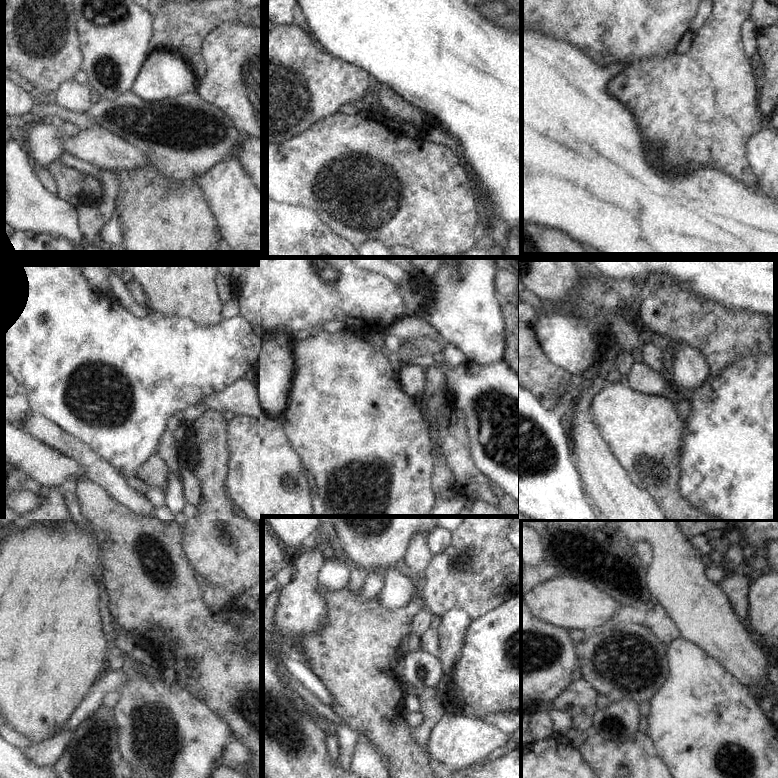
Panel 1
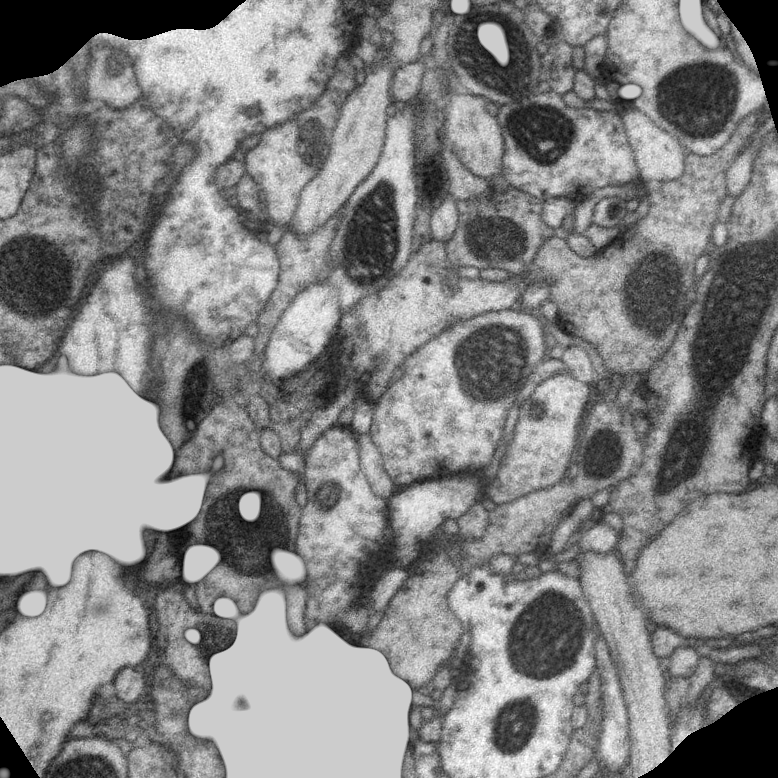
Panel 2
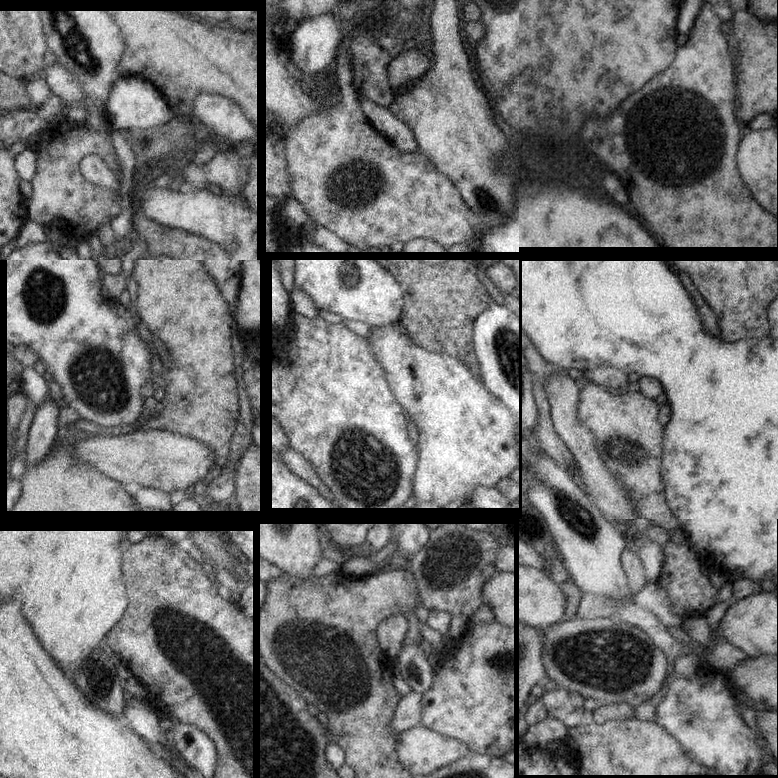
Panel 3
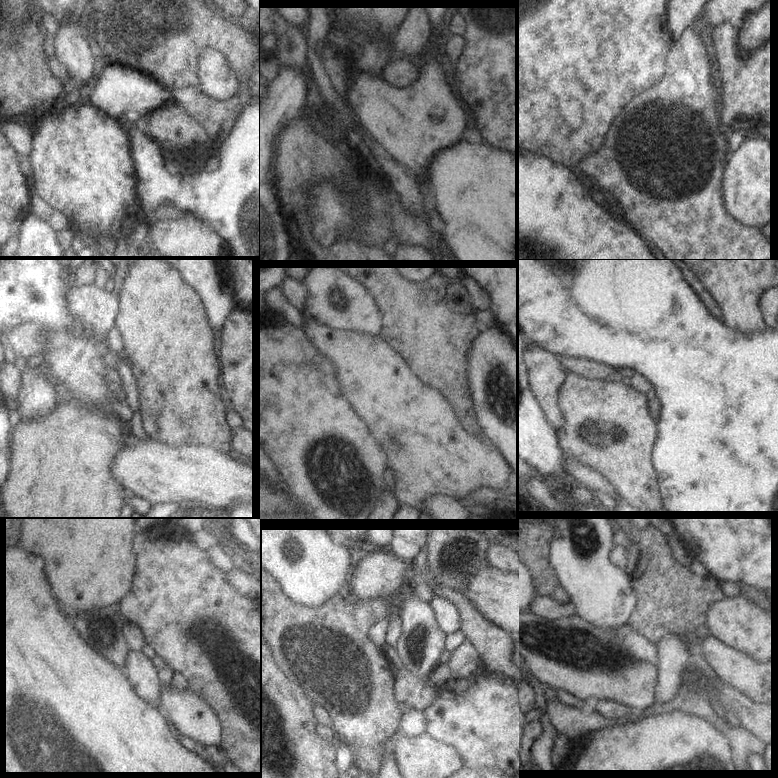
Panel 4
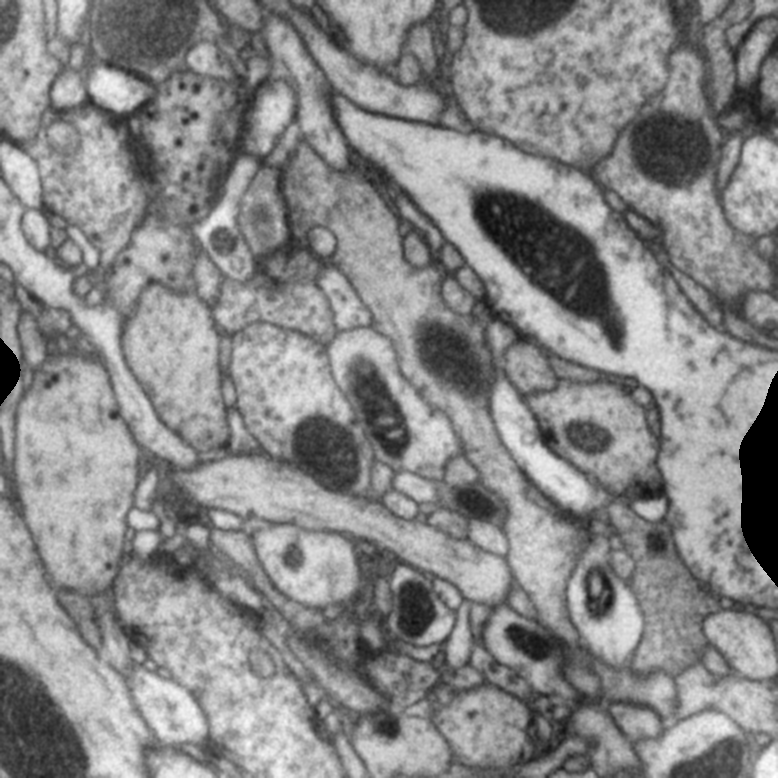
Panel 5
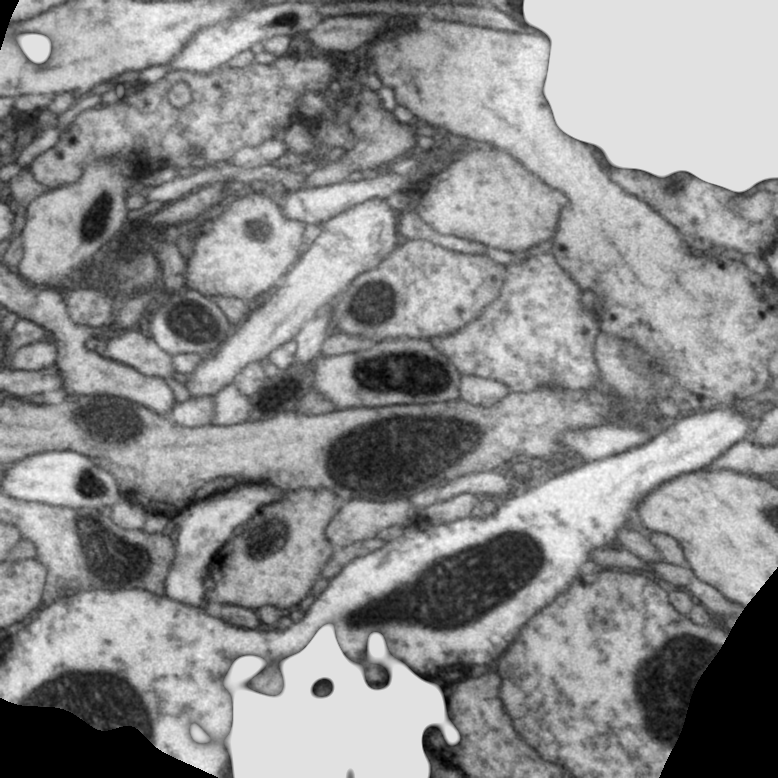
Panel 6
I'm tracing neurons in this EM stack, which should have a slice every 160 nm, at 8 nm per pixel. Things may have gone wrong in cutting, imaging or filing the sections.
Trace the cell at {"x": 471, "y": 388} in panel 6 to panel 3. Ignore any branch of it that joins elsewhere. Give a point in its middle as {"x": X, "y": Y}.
{"x": 347, "y": 283}

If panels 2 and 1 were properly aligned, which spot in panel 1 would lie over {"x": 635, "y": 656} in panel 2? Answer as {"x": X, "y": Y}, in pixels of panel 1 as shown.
{"x": 36, "y": 459}

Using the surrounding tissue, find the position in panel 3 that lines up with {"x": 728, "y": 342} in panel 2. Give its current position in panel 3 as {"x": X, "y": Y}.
{"x": 239, "y": 712}

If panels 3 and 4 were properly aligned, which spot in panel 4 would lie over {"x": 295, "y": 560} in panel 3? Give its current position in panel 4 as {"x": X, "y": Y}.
{"x": 302, "y": 567}

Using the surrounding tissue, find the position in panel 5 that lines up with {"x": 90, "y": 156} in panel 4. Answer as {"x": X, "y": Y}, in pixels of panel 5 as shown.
{"x": 91, "y": 160}

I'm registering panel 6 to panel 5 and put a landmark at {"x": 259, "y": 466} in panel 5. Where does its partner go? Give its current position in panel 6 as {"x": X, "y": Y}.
{"x": 375, "y": 238}

